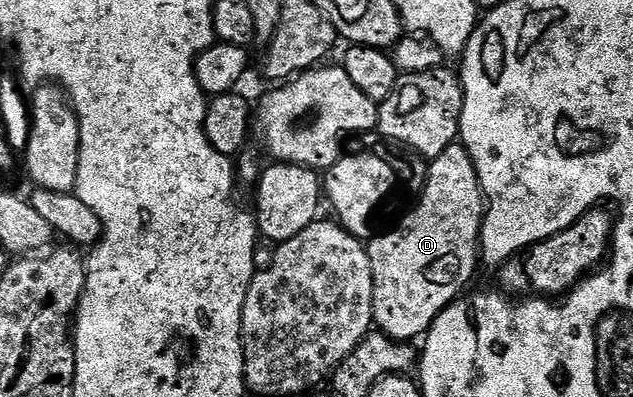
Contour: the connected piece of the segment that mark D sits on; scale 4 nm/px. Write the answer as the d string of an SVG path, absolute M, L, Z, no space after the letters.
M461 142L450 144L445 150L441 150L439 156L434 157L430 161L427 170L427 185L423 187L423 191L418 193L417 199L414 201L415 209L404 218L400 224L396 223L390 232L384 232L382 236L376 236L374 240L367 244L367 253L369 254L369 262L373 266L373 314L375 315L373 324L380 332L384 332L390 340L402 340L404 342L415 342L420 338L426 337L431 324L441 313L460 299L461 291L471 280L471 275L475 272L475 267L481 264L481 237L483 234L483 217L485 215L485 197L483 188L479 184L479 175L475 169L473 158L467 153L466 146Z

